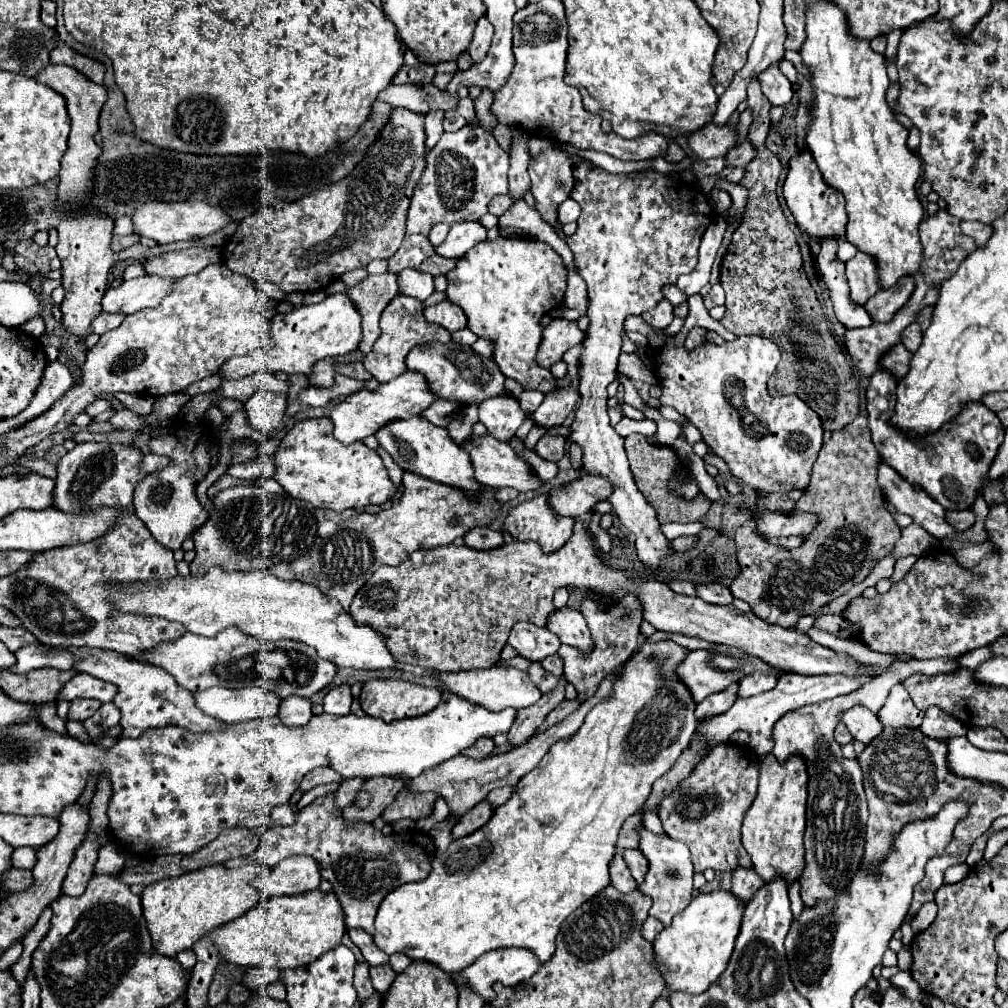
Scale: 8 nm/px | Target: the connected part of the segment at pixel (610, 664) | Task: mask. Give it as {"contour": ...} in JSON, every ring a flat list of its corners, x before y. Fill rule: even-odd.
{"contour":[[633,595,623,597,619,603,611,605,609,609,603,609,597,599,589,597,589,599,583,601,583,615,587,619,587,625,589,625,593,641,595,641,595,649,591,651,591,655,583,657,575,647,569,647,569,645,561,645,561,649,557,653,563,659,563,667,565,667,563,675,565,675,565,679,569,683,573,683,575,689,577,689,579,703,593,697,599,683,607,675,615,673,615,669,621,667,633,655,633,651,639,647,639,625,643,621,639,601]]}

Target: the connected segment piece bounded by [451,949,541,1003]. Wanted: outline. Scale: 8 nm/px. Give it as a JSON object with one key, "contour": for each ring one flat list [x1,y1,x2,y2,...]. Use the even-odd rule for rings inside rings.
{"contour":[[495,949,493,953,485,953,483,957,475,959,471,965,467,965,467,969,463,969,459,975,451,975,451,981,457,989,461,989,463,985,469,987,473,993,477,993,479,997,483,997,485,1003,489,1003,493,999,493,983,503,983,503,985,517,985,521,981,527,981,529,977,533,977,533,973,541,967,539,959,525,949]]}

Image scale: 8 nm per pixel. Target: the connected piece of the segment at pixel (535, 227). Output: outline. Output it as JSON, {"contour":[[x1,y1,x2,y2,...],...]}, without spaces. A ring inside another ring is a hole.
{"contour":[[515,201,515,203,499,217,499,225,519,227,519,229,527,231,529,235,533,235,533,237,537,237,537,239,549,243,549,245,561,255,561,259,563,259,563,263,565,263,567,267,575,267,575,263,573,263,573,253,571,253,571,249,567,247,567,243,561,241,561,239,553,233,553,229,551,229,547,223,541,221,539,213,537,213,533,207,529,207,525,201]]}

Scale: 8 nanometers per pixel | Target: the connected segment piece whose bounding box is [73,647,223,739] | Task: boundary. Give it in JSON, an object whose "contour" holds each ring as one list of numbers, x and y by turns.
{"contour":[[81,647,81,649,73,649,75,657,77,657,77,671,85,671,93,677,99,677,103,681,109,681,113,685,117,685,117,695,113,699,113,703,119,707,121,711,121,727,123,727,123,737,139,737,141,733,145,733,147,729,155,729,155,727,167,727,167,725,177,725,183,727,191,733,215,733,223,729,221,721,215,721,215,717,205,715,197,705,193,695,179,687,177,681,163,669,159,667,151,667,147,663,135,661,135,659,127,659,125,655,119,655,115,651,103,651,103,649,89,649,89,647]]}

